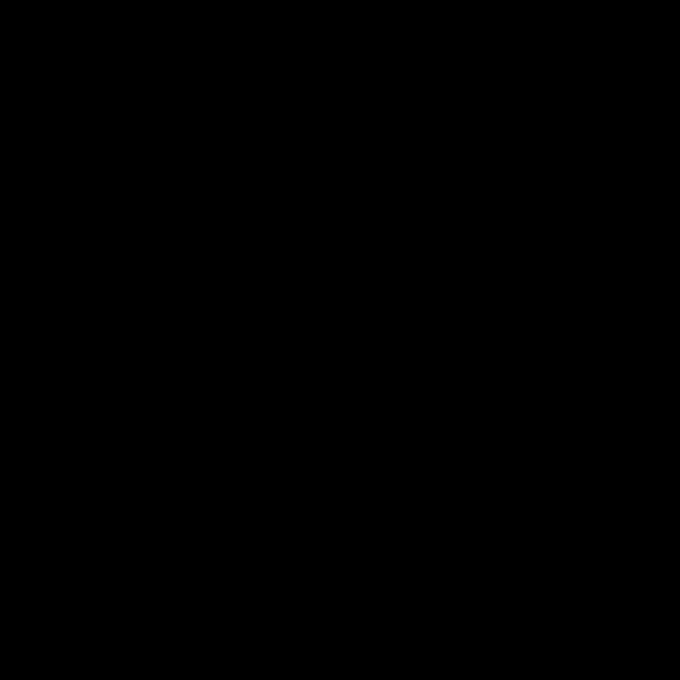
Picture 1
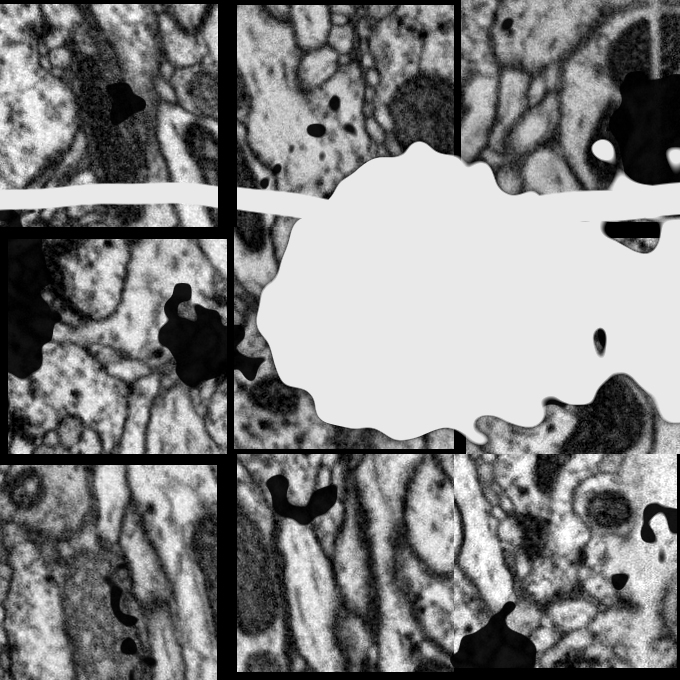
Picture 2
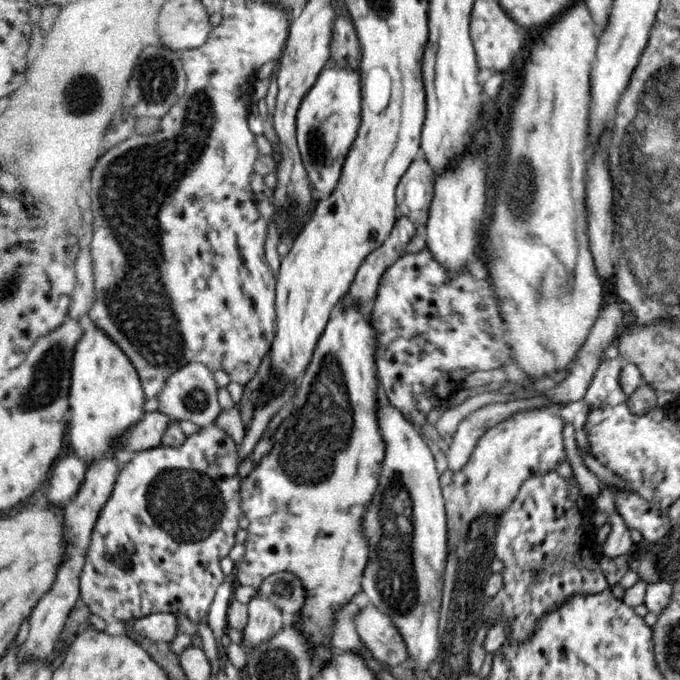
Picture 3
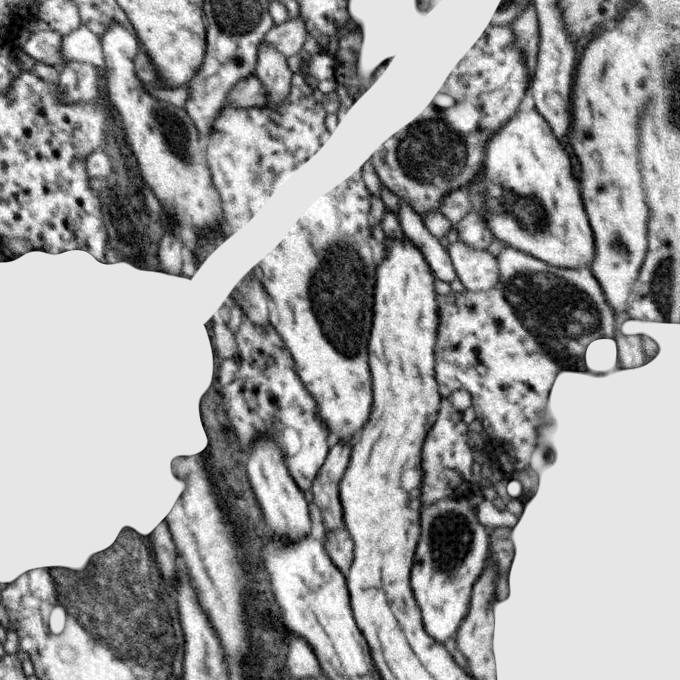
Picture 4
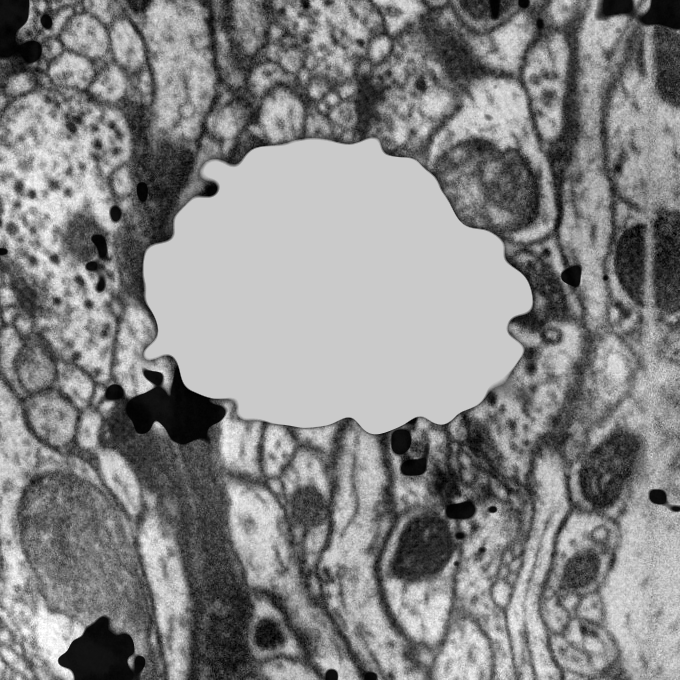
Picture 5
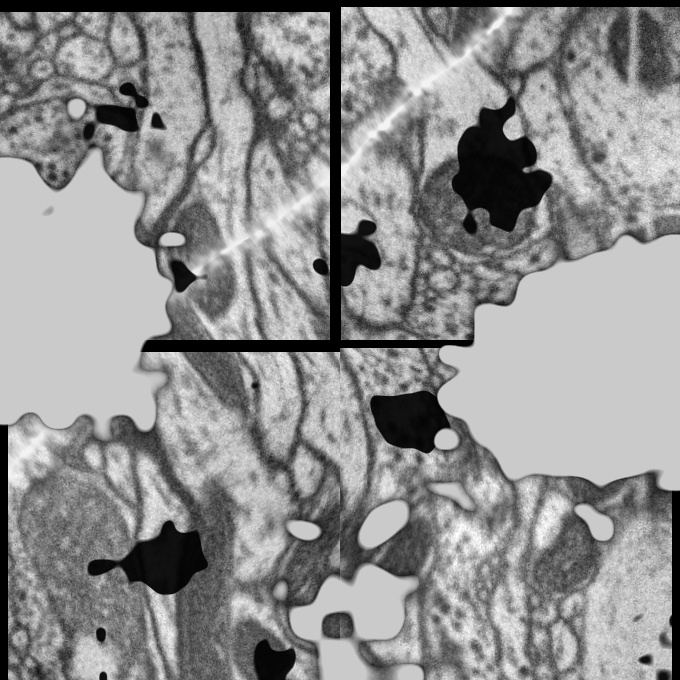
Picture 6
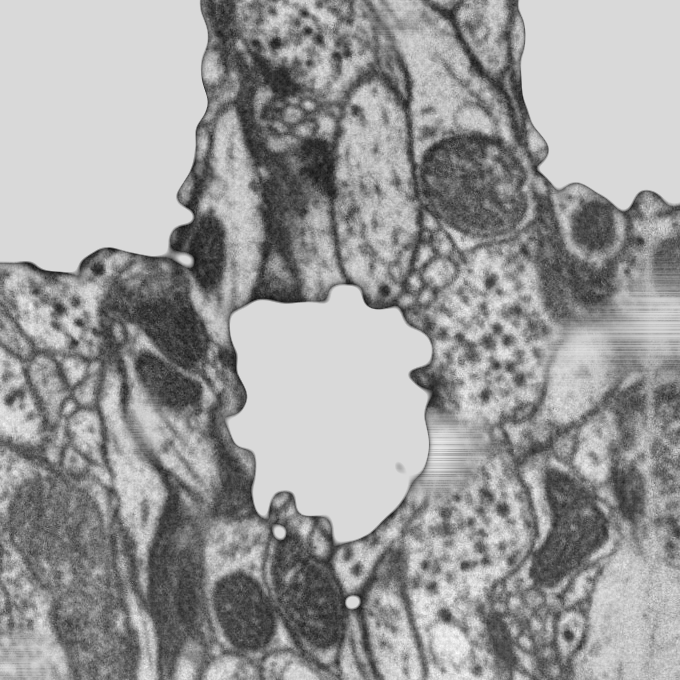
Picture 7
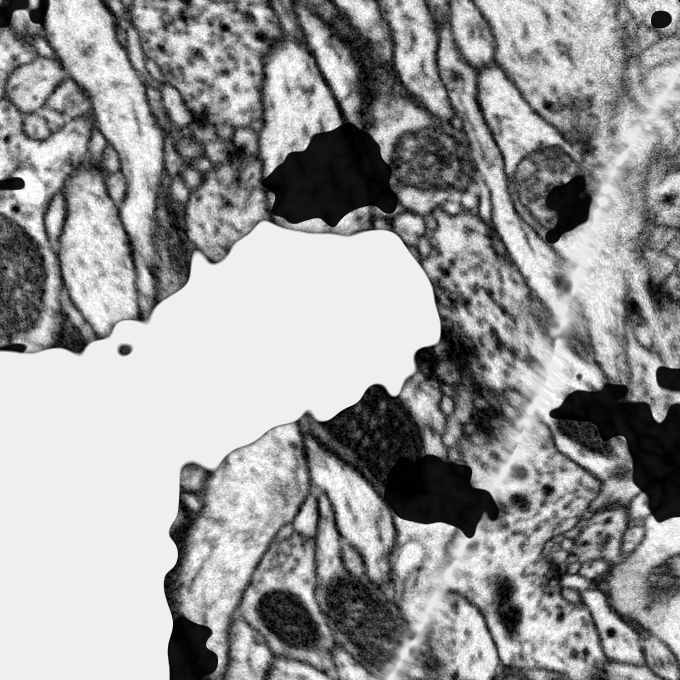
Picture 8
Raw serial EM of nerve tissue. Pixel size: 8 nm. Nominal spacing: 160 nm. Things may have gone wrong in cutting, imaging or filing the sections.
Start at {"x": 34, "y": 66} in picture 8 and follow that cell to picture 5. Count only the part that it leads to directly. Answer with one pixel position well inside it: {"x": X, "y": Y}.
{"x": 83, "y": 34}

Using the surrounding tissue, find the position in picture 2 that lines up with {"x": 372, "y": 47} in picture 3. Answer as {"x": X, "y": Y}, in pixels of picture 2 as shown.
{"x": 423, "y": 633}

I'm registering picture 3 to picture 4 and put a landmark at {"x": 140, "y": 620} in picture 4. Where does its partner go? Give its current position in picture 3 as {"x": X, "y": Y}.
{"x": 648, "y": 187}

